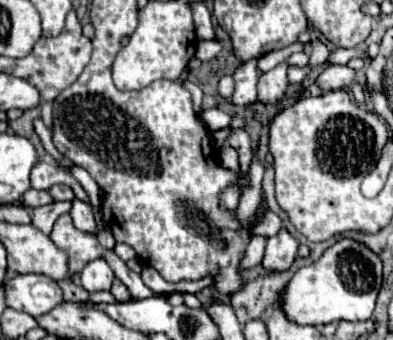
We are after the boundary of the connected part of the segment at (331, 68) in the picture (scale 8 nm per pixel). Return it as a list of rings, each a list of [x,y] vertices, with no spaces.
[[[327,65],[323,73],[315,79],[321,91],[335,91],[335,89],[345,89],[353,83],[355,71],[349,69],[347,65]]]

